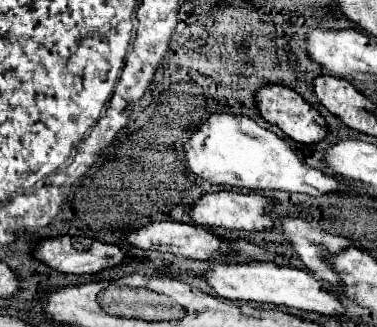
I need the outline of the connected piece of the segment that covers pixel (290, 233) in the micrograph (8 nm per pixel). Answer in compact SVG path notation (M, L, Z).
M282 216L280 226L282 226L284 240L298 252L304 266L312 272L318 272L318 276L330 282L332 286L338 284L338 276L334 274L330 264L322 260L322 250L328 248L330 252L340 252L342 248L348 248L348 246L360 246L358 242L352 242L348 238L332 236L324 230L316 230L304 218Z

